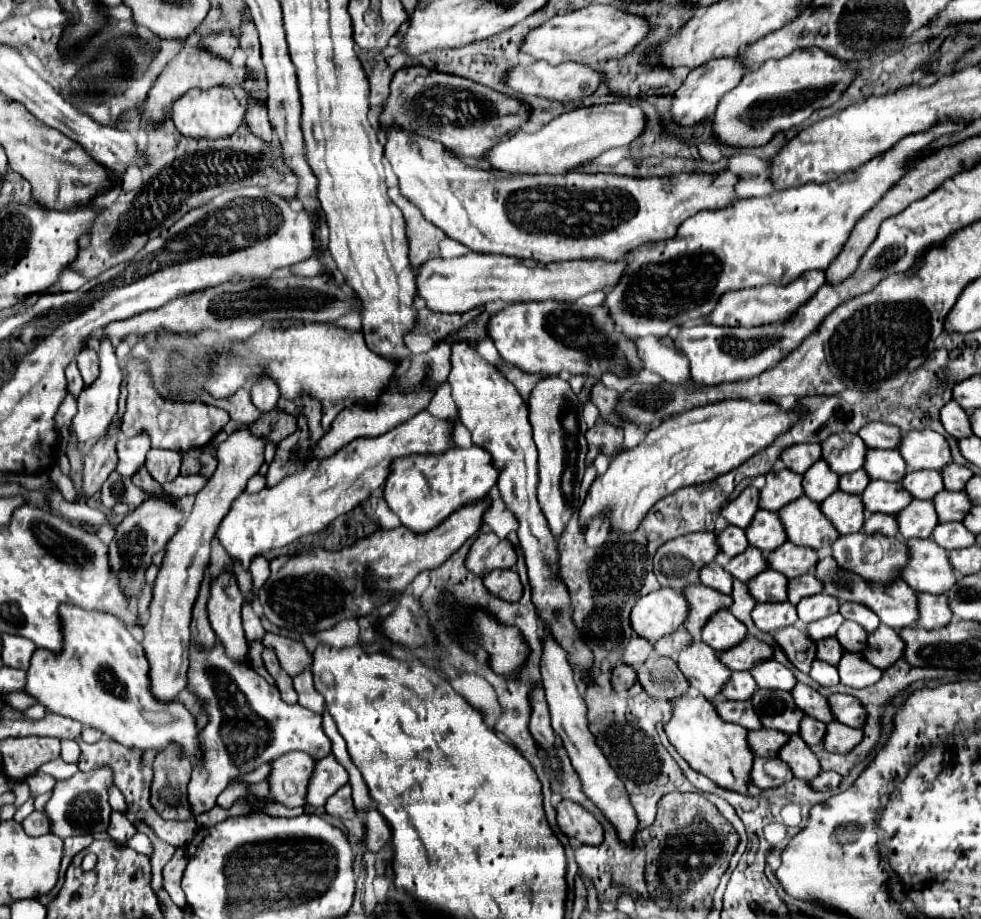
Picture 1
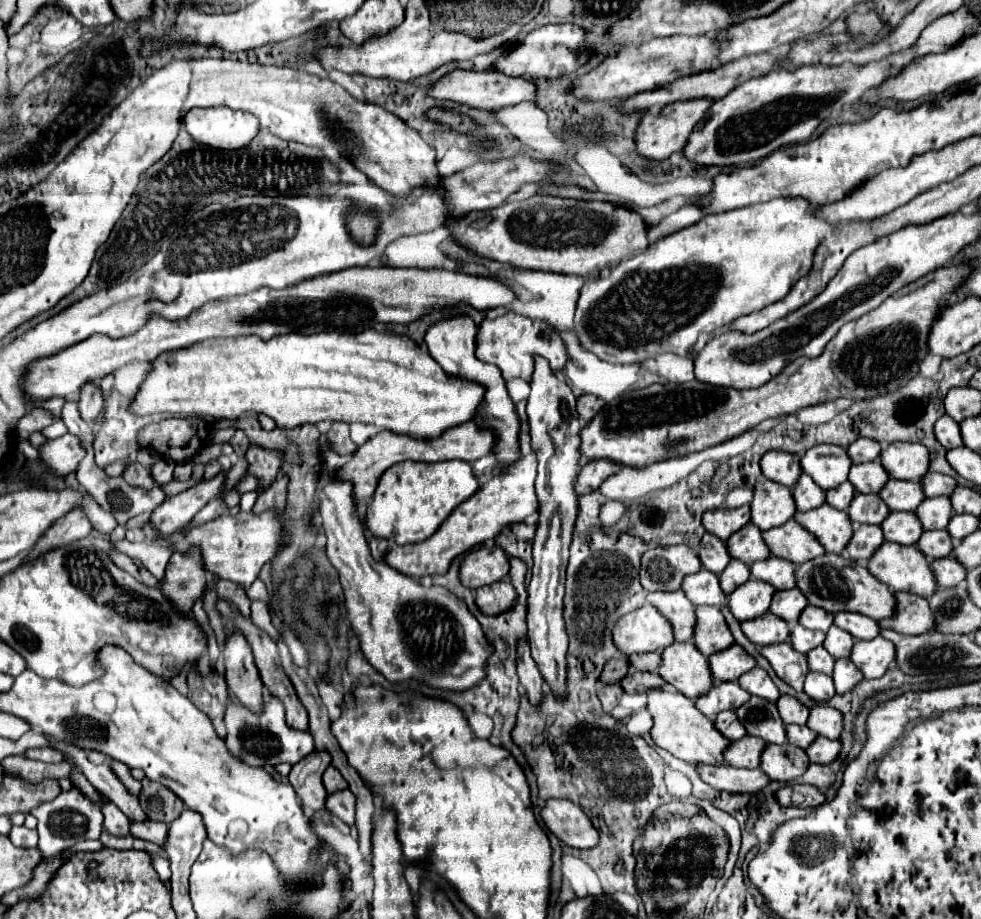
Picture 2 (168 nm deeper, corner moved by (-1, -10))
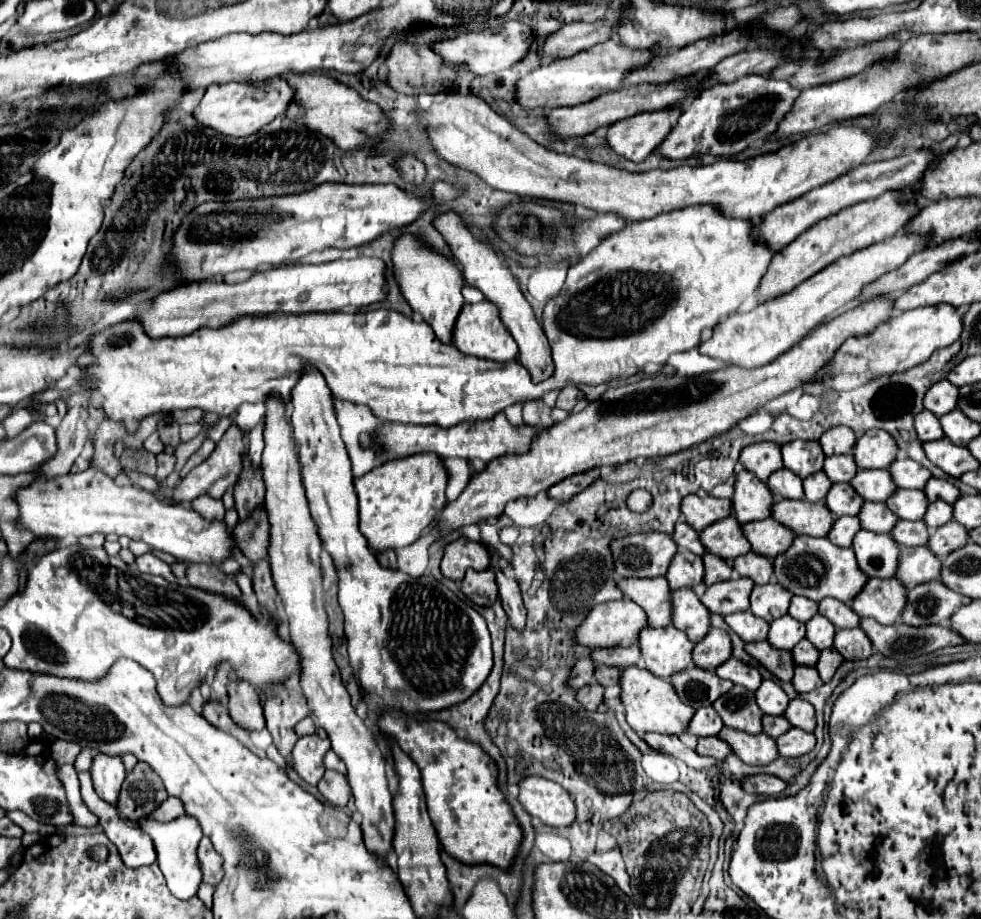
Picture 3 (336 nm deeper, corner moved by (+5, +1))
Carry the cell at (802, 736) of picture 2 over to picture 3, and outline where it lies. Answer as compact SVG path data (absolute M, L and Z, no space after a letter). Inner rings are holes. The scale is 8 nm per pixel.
M764 715L764 733L768 733L768 737L776 739L780 737L782 733L786 733L790 729L790 723L784 719L784 717L772 717L772 715Z

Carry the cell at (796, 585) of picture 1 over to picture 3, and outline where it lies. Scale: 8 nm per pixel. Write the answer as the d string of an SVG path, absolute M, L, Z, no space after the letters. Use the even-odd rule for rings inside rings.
M776 583L756 585L750 595L750 611L756 617L770 623L772 619L778 619L788 613L790 599L792 599L792 593L786 591L782 585L776 585Z

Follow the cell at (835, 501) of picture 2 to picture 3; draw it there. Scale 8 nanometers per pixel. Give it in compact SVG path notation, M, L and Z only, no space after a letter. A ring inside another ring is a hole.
M820 471L820 473L814 473L812 477L802 479L802 485L804 485L804 499L810 501L810 503L818 503L818 501L824 501L824 497L826 497L832 483Z

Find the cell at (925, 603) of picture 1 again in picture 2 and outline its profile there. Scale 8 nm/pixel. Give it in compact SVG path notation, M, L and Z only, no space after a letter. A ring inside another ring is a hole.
M896 592L896 614L888 620L880 620L882 628L894 628L900 634L928 634L934 630L934 616L930 604L922 596L910 592Z

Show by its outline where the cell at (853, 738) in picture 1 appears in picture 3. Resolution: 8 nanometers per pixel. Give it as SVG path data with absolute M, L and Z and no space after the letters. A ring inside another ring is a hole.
M788 729L788 733L784 733L776 739L780 757L800 757L804 753L810 753L814 749L814 745L816 745L814 735L802 731L802 729Z

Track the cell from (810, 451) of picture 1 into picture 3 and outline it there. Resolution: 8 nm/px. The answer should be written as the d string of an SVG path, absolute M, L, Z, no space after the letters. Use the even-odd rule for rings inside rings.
M754 443L740 453L740 465L764 481L770 473L782 467L780 447L776 443Z

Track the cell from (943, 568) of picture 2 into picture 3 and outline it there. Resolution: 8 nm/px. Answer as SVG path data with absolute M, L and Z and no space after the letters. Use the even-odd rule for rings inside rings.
M900 547L900 565L896 569L896 579L902 585L910 587L916 583L926 583L938 575L940 561L928 547Z

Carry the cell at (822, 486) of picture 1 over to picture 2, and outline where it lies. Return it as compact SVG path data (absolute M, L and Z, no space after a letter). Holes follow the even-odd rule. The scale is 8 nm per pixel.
M802 474L800 480L794 484L792 496L794 496L796 508L800 508L800 512L818 508L826 502L826 492L822 488L818 488L818 484L814 484L814 480L810 480L810 476L806 476L806 474Z

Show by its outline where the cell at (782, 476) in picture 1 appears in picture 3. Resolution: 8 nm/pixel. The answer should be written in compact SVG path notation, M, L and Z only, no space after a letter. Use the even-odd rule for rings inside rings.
M746 469L736 471L734 495L732 495L732 515L738 523L750 523L758 519L766 519L774 497L764 487L762 481L752 477Z

